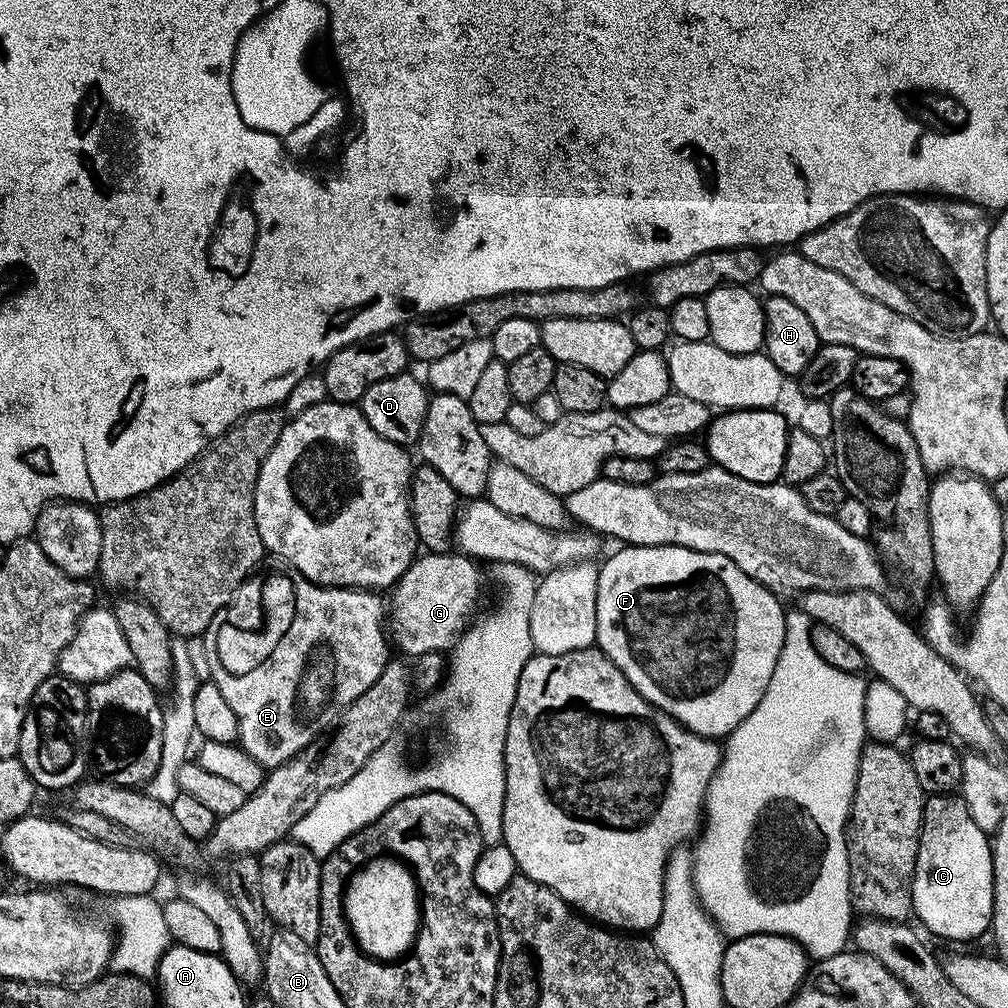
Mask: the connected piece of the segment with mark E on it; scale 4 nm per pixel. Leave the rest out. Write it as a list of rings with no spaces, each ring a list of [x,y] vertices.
[[[292,567],[292,616],[288,626],[282,630],[282,634],[278,636],[276,644],[272,646],[272,650],[264,656],[264,660],[260,660],[254,668],[246,670],[246,672],[232,672],[220,658],[220,650],[212,646],[212,632],[206,629],[202,637],[202,652],[208,657],[208,672],[211,683],[218,686],[218,690],[222,690],[222,698],[226,698],[226,703],[230,706],[230,710],[234,710],[234,714],[238,717],[238,734],[240,735],[238,744],[244,749],[244,752],[252,759],[256,759],[261,767],[265,770],[277,768],[280,764],[286,763],[287,760],[293,760],[299,752],[303,752],[305,748],[311,748],[317,743],[316,735],[319,732],[327,733],[339,721],[341,712],[349,708],[355,700],[362,694],[366,694],[366,690],[370,690],[370,686],[374,686],[374,682],[378,682],[378,678],[384,672],[384,667],[390,659],[390,640],[386,635],[386,604],[379,600],[377,593],[372,590],[361,590],[358,588],[322,588],[318,584],[311,584],[309,580],[299,572],[298,569]]]

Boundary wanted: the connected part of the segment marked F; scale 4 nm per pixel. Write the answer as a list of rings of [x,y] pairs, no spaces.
[[[624,546],[621,552],[616,552],[603,565],[599,565],[598,586],[596,587],[596,644],[600,651],[605,652],[626,674],[626,678],[642,694],[646,702],[650,702],[659,710],[674,718],[683,728],[688,728],[694,734],[709,738],[727,738],[732,731],[747,718],[762,702],[762,694],[766,694],[766,686],[770,686],[770,678],[774,678],[774,666],[778,666],[778,658],[784,645],[784,618],[786,608],[783,608],[776,593],[763,588],[750,574],[738,567],[730,558],[717,552],[696,552],[692,548],[665,546],[663,548],[645,548],[643,546]]]

